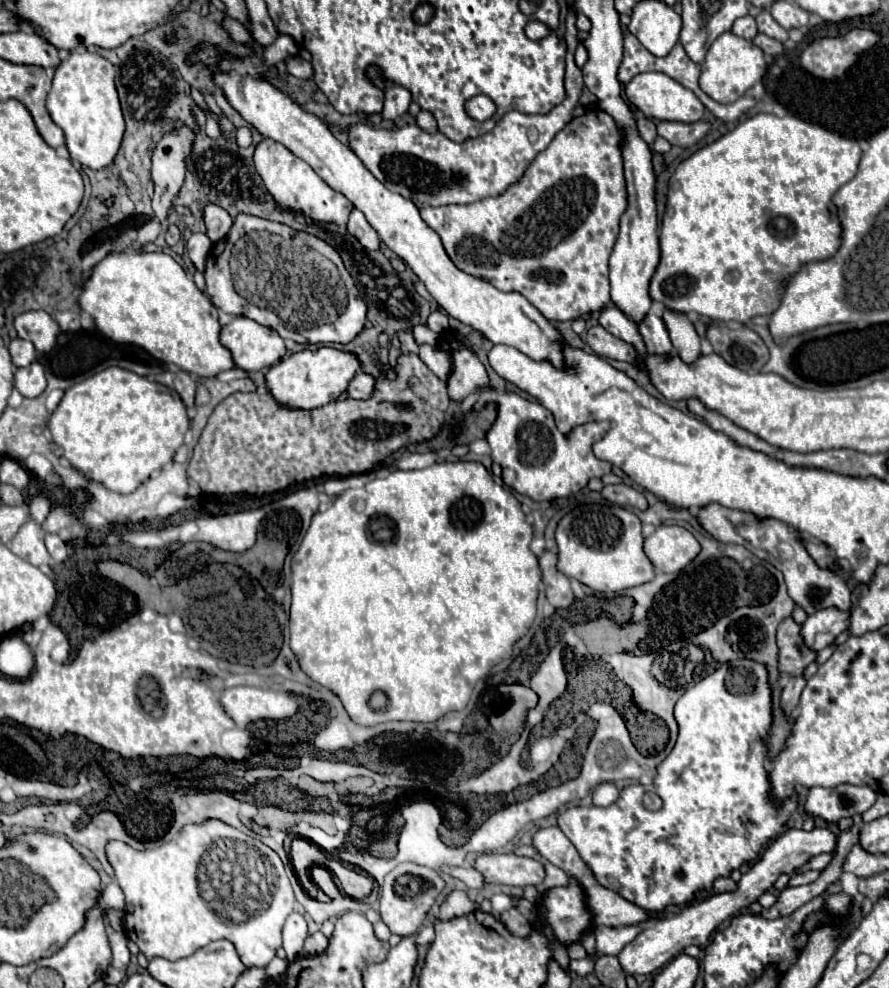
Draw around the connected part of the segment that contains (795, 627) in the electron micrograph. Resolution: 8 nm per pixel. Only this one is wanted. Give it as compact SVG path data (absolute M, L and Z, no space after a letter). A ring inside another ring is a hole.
M787 617L777 629L777 645L779 645L779 671L799 675L809 663L815 661L817 651L805 647L801 637L801 625Z

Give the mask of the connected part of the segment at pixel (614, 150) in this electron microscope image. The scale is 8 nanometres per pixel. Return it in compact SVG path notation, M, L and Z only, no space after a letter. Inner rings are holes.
M595 109L571 119L569 125L541 151L523 177L505 193L469 205L423 207L423 221L439 233L447 255L465 273L485 279L499 291L517 291L549 321L573 321L609 305L609 255L619 219L627 207L621 137L613 117Z

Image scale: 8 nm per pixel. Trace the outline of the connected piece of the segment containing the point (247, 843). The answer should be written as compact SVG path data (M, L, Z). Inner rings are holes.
M209 819L209 823L203 823L203 825L189 825L189 827L185 827L185 831L181 831L181 835L179 835L177 839L169 841L165 847L159 847L157 851L144 851L148 848L148 844L152 844L151 841L142 842L133 837L131 837L131 839L133 839L133 843L137 841L137 843L145 845L145 849L136 849L139 851L133 851L131 847L125 847L125 843L121 843L121 841L111 841L111 843L107 845L107 857L109 857L109 863L111 863L113 869L115 869L117 883L119 883L119 887L121 887L121 891L125 893L125 903L127 903L127 905L125 905L125 921L123 921L125 935L127 935L131 941L137 943L137 947L141 949L141 953L143 953L149 961L151 961L153 957L163 957L163 959L169 959L169 961L177 961L177 959L183 959L183 957L193 955L199 947L205 947L205 945L211 943L211 941L227 939L227 941L231 941L231 943L235 945L235 949L237 949L237 953L239 953L239 957L241 957L241 961L243 961L245 965L251 965L251 967L267 967L267 963L275 957L275 951L281 947L281 927L285 925L285 919L289 917L289 913L299 913L296 906L301 905L298 899L295 898L292 884L286 871L287 865L285 865L286 862L283 860L283 857L279 859L267 845L259 843L257 839L247 837L245 833L241 833L241 831L237 831L237 829L233 829L233 827L229 827L229 825L225 825L225 823L217 823L217 821L213 821L213 819Z

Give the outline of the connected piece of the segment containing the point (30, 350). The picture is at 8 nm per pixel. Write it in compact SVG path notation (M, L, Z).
M19 337L11 341L9 353L11 353L11 359L13 359L15 367L27 367L29 363L35 361L35 355L37 355L33 343L29 343L25 339L19 339Z

